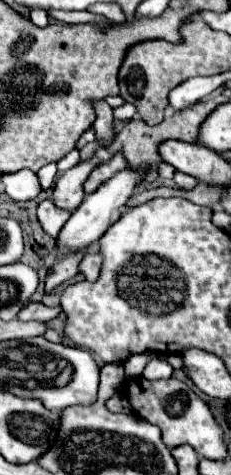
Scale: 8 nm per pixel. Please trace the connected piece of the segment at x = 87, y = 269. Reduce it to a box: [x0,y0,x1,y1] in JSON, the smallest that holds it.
[79,253,101,281]

